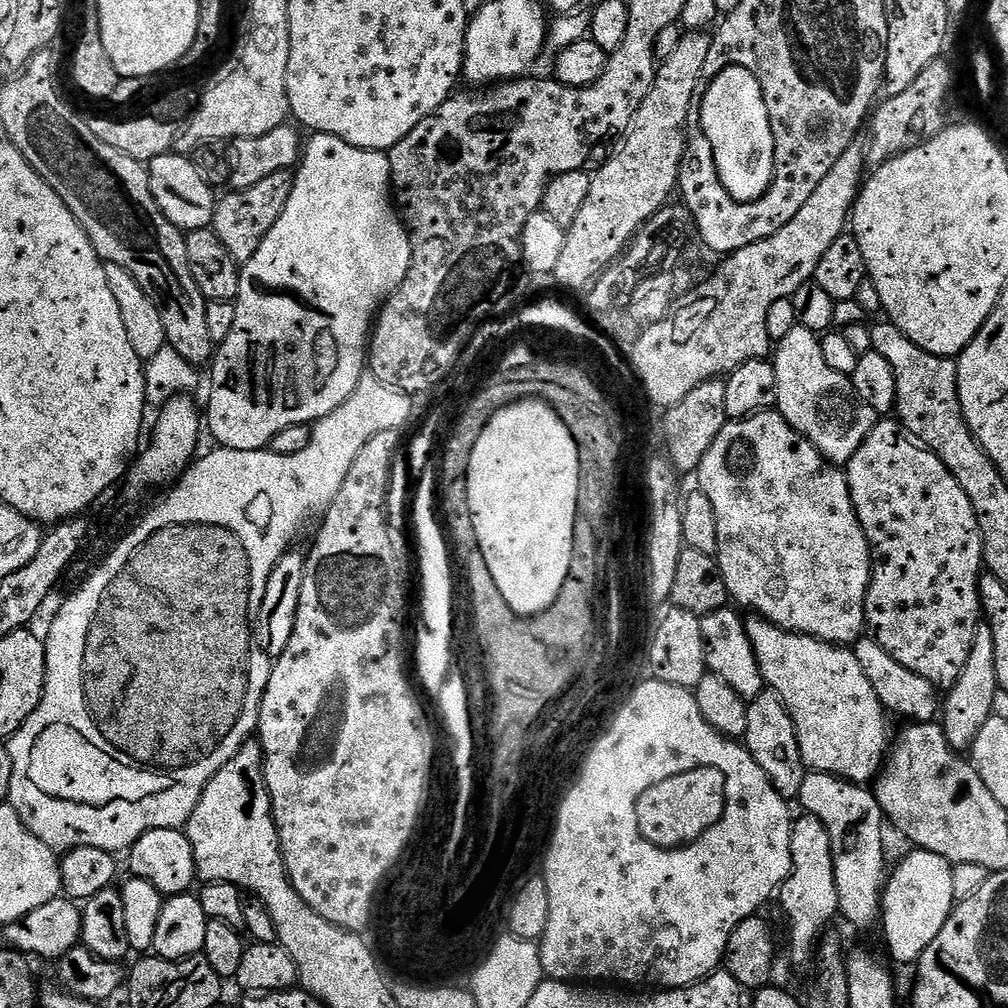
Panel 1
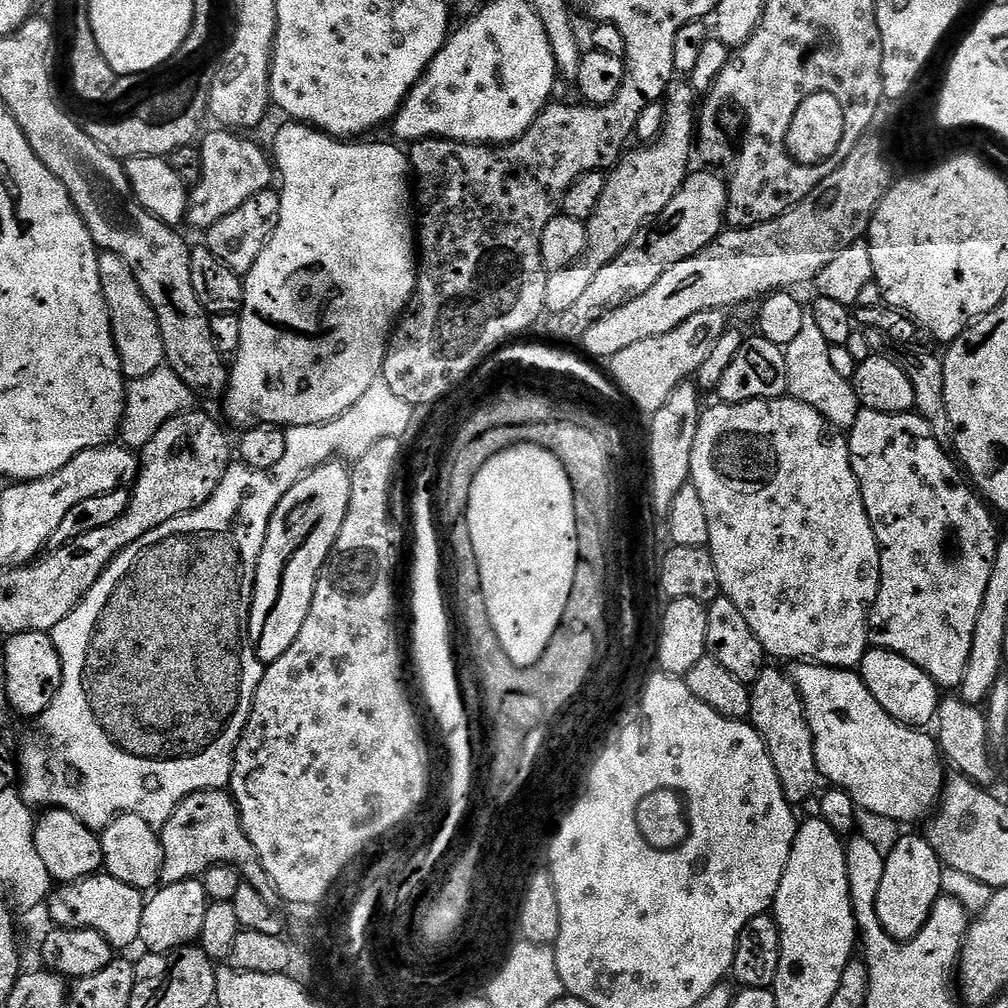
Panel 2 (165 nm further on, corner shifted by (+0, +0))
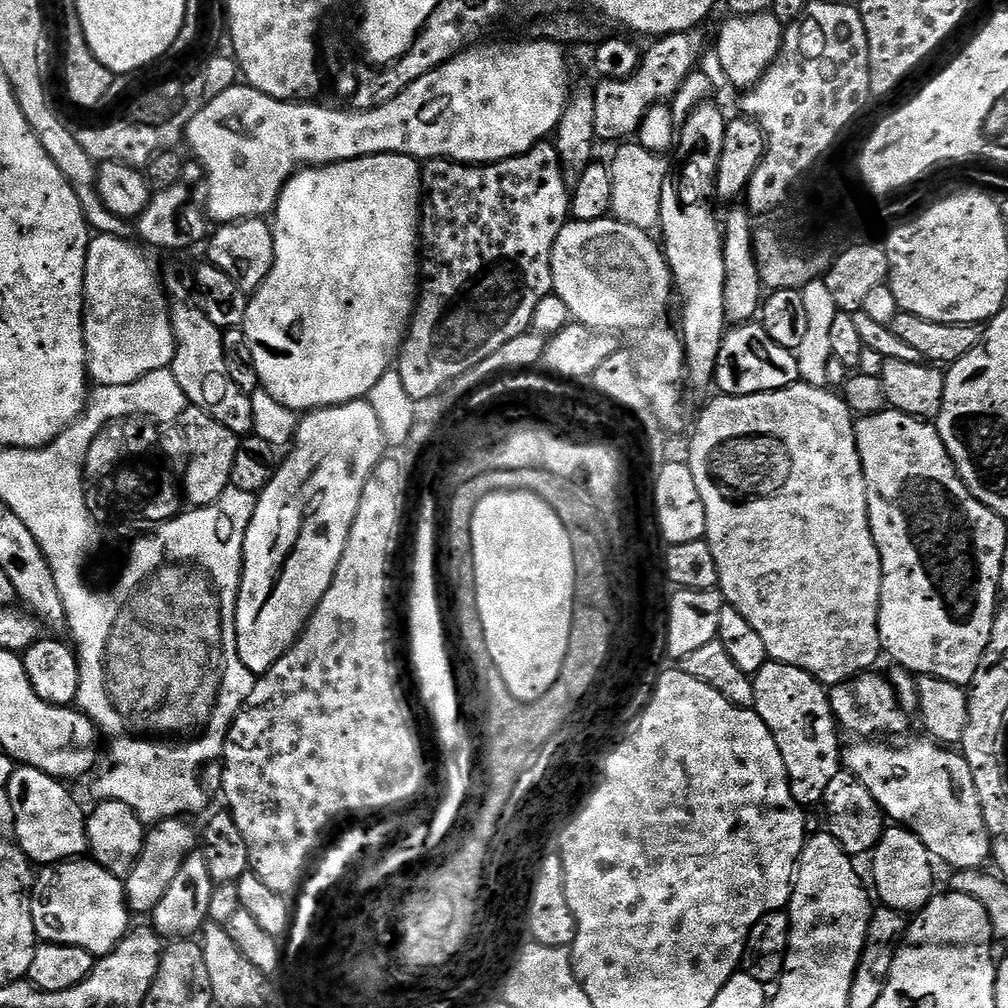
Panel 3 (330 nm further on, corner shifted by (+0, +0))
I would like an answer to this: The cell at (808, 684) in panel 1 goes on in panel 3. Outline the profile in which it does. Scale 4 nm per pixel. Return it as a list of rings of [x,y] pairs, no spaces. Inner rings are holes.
[[[860,738],[843,749],[843,767],[873,795],[889,821],[909,828],[926,845],[937,861],[945,860],[952,868],[980,868],[989,863],[992,841],[982,818],[982,806],[978,802],[978,790],[974,790],[974,774],[966,766],[959,751],[949,750],[931,739],[912,740],[901,748],[891,748],[876,738]]]

